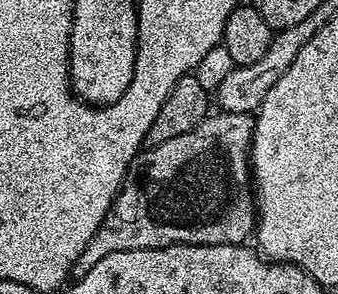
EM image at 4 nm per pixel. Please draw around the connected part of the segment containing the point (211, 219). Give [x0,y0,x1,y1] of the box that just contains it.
[75,111,258,277]

